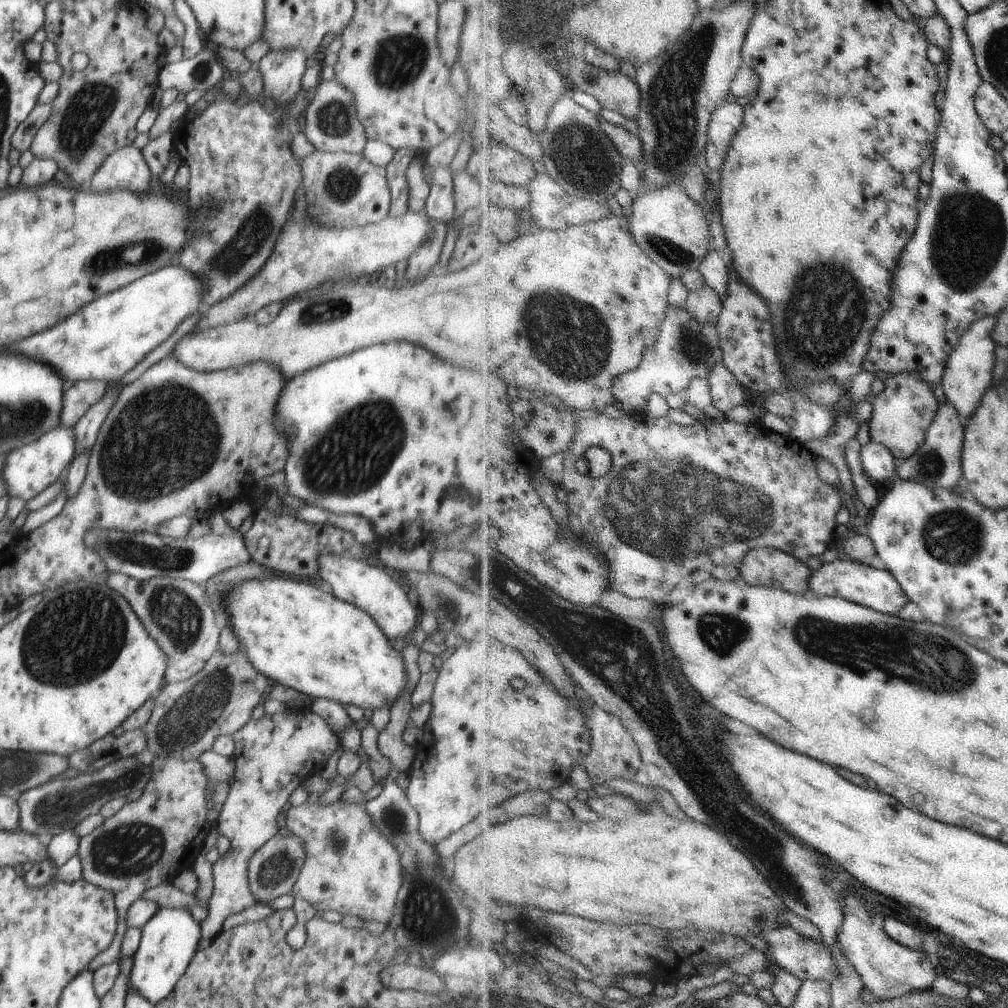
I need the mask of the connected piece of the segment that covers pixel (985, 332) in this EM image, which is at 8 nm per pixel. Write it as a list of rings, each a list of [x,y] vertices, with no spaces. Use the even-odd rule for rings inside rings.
[[[986,317],[975,322],[966,333],[962,340],[955,346],[954,352],[947,361],[946,372],[943,374],[942,388],[946,401],[959,412],[960,417],[968,421],[968,418],[974,414],[974,410],[980,406],[980,398],[992,384],[992,368],[995,360],[995,344],[992,338],[992,332],[996,328],[996,317]]]

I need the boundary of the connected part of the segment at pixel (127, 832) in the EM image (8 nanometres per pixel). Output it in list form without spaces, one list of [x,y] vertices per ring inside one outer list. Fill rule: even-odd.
[[[156,757],[151,764],[151,780],[142,797],[127,804],[111,818],[81,838],[78,856],[82,862],[82,878],[114,896],[118,910],[118,926],[112,944],[95,956],[88,970],[118,962],[126,926],[128,908],[150,888],[171,882],[186,868],[191,868],[203,848],[203,841],[213,828],[206,818],[210,804],[206,802],[209,779],[199,760],[184,761],[172,757]]]

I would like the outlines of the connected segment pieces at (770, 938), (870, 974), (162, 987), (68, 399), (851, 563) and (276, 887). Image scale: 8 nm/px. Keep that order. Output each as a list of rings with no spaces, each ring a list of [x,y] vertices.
[[[790,924],[780,928],[780,930],[760,934],[760,936],[764,937],[770,944],[767,954],[771,959],[778,962],[786,970],[790,970],[800,980],[804,982],[808,982],[808,980],[827,980],[833,983],[840,976],[840,966],[838,966],[836,958],[832,958],[831,946],[822,944],[826,943],[824,940],[821,943],[818,940],[810,940],[804,934],[800,934],[796,928],[792,928]]]
[[[856,906],[848,914],[848,920],[841,930],[840,940],[837,942],[842,944],[846,956],[852,958],[852,962],[864,977],[865,985],[874,993],[877,1000],[898,1000],[913,990],[930,990],[936,982],[938,974],[934,970],[935,966],[932,966],[929,953],[896,942],[883,927],[883,923],[878,926],[874,924],[870,912],[864,906]]]
[[[158,908],[156,914],[141,928],[142,937],[133,955],[129,976],[132,988],[154,1006],[175,989],[196,952],[202,938],[201,926],[184,908]]]
[[[78,380],[66,387],[62,400],[61,425],[72,428],[98,402],[108,388],[104,380]]]
[[[845,557],[831,563],[817,564],[811,586],[812,593],[820,597],[842,596],[891,616],[899,616],[911,601],[907,591],[904,590],[903,583],[882,563],[868,564]]]
[[[277,833],[273,838],[270,838],[252,856],[249,863],[250,892],[254,894],[256,902],[272,904],[272,901],[282,895],[291,895],[292,888],[296,883],[297,877],[300,875],[300,870],[302,870],[306,856],[307,853],[305,852],[302,840],[294,834],[290,833],[288,836],[282,836],[282,834]]]

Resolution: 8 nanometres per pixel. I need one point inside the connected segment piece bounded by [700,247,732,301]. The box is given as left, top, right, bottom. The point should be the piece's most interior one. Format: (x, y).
(716, 267)

